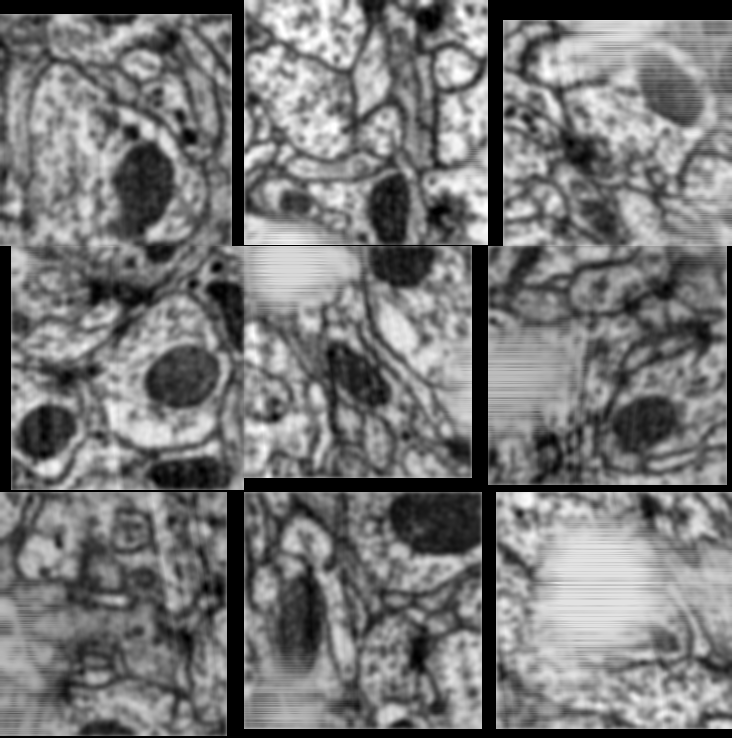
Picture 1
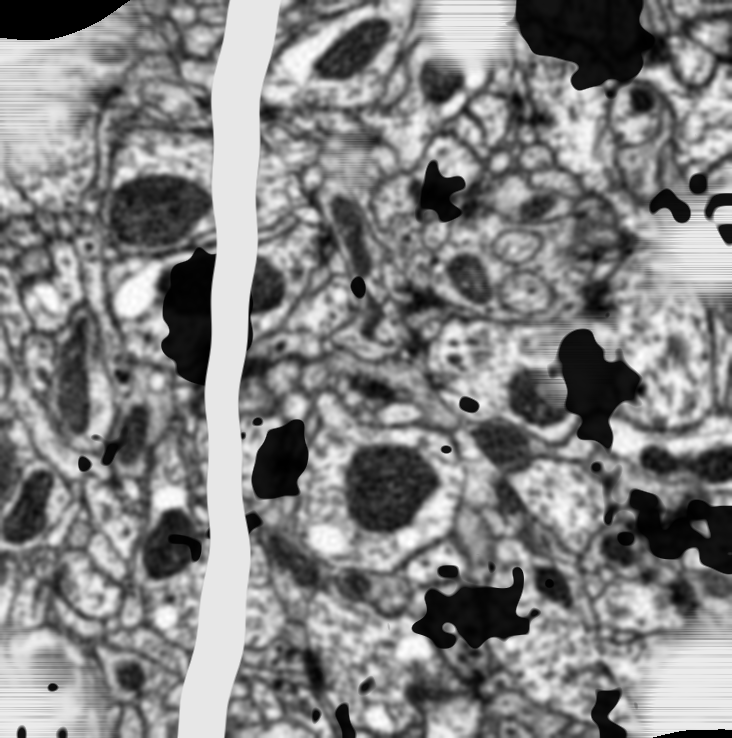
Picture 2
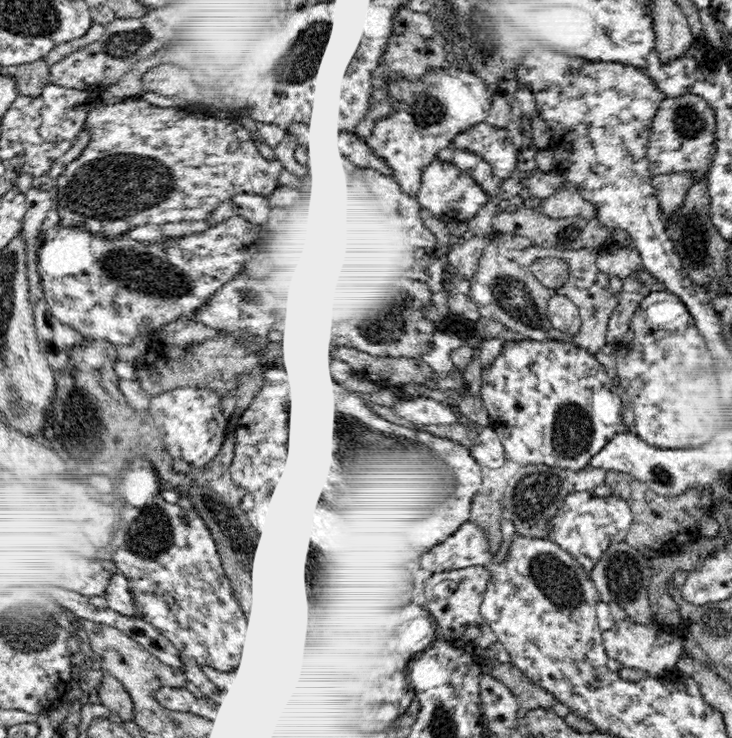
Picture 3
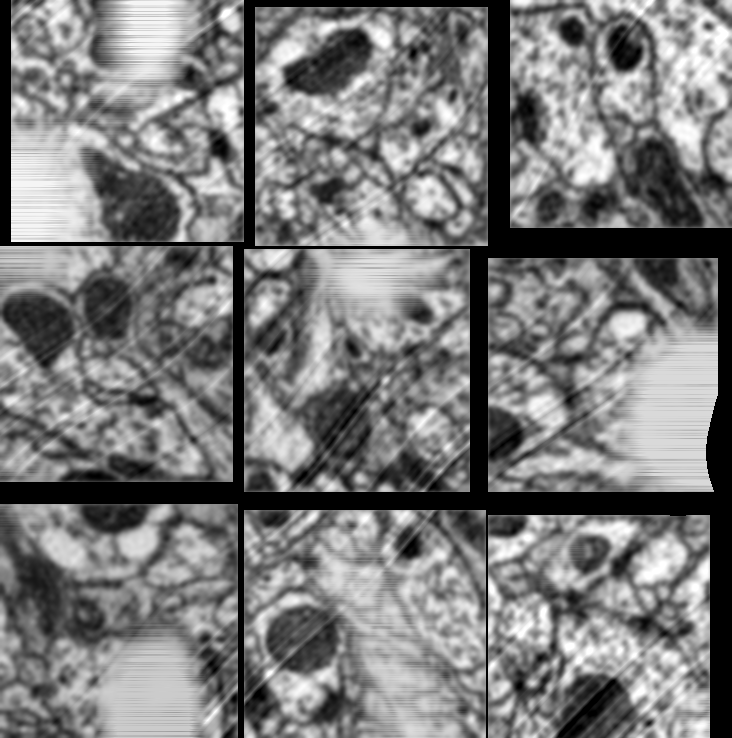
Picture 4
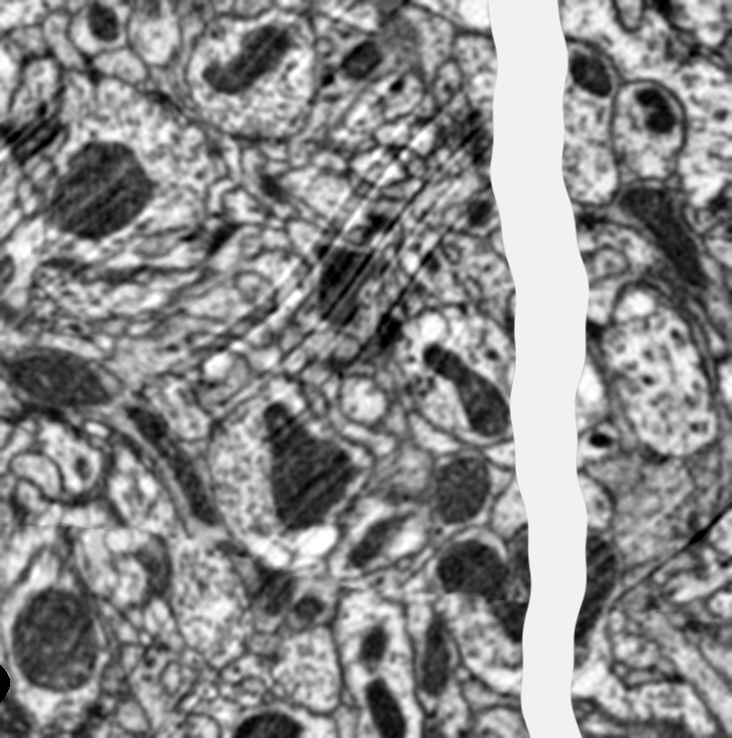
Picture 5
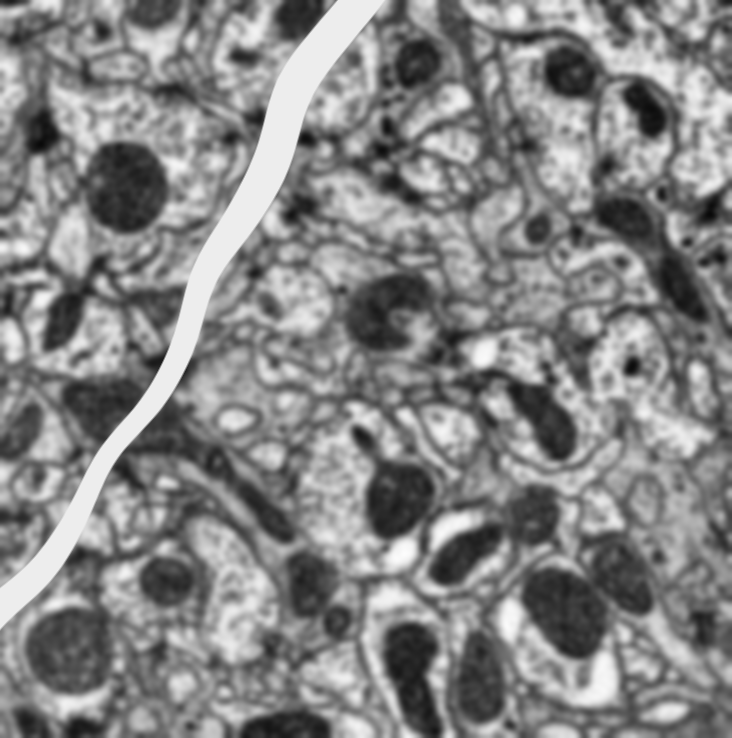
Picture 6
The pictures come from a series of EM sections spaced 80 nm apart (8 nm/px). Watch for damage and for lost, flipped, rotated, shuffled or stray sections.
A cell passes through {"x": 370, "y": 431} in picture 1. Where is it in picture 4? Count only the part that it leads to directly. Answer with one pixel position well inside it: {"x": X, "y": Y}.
{"x": 374, "y": 703}

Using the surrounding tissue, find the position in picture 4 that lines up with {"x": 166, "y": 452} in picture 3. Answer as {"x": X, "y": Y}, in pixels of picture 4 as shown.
{"x": 413, "y": 457}

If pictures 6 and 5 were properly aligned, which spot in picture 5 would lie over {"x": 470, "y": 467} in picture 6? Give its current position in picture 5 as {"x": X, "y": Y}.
{"x": 392, "y": 441}

